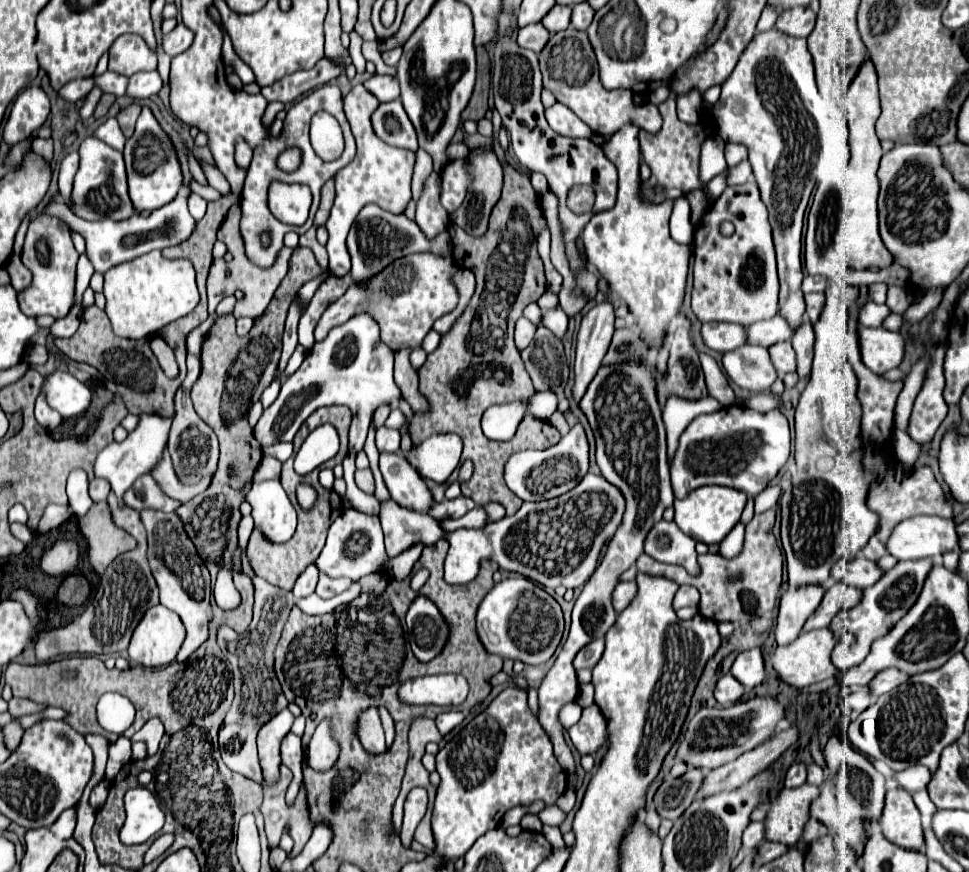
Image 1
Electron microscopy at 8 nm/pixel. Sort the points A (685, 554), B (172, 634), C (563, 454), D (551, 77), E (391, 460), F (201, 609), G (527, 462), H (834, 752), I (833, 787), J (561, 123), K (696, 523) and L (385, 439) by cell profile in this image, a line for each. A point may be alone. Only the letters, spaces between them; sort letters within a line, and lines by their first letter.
A
B
C G
D
E
F
H I
J
K
L

